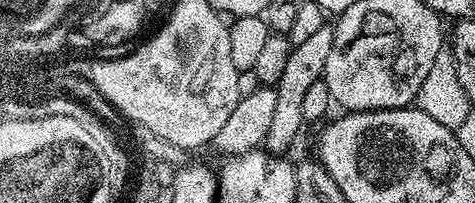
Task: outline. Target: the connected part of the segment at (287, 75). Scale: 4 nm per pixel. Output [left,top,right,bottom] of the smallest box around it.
[265,23,335,155]

